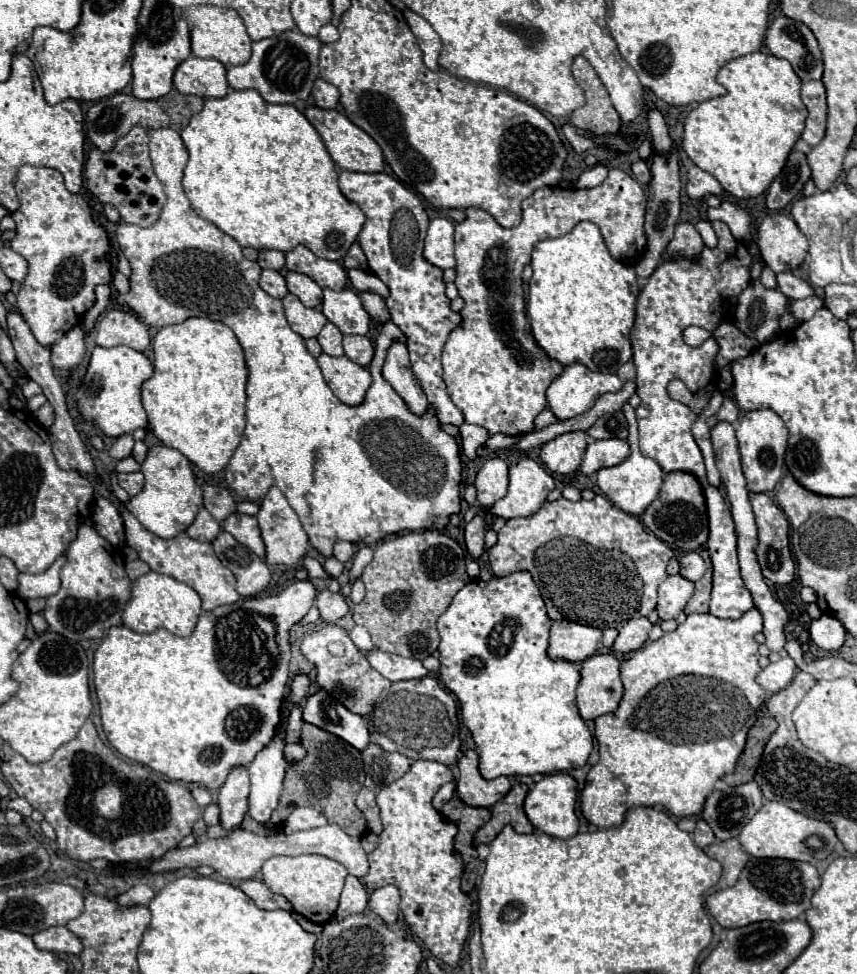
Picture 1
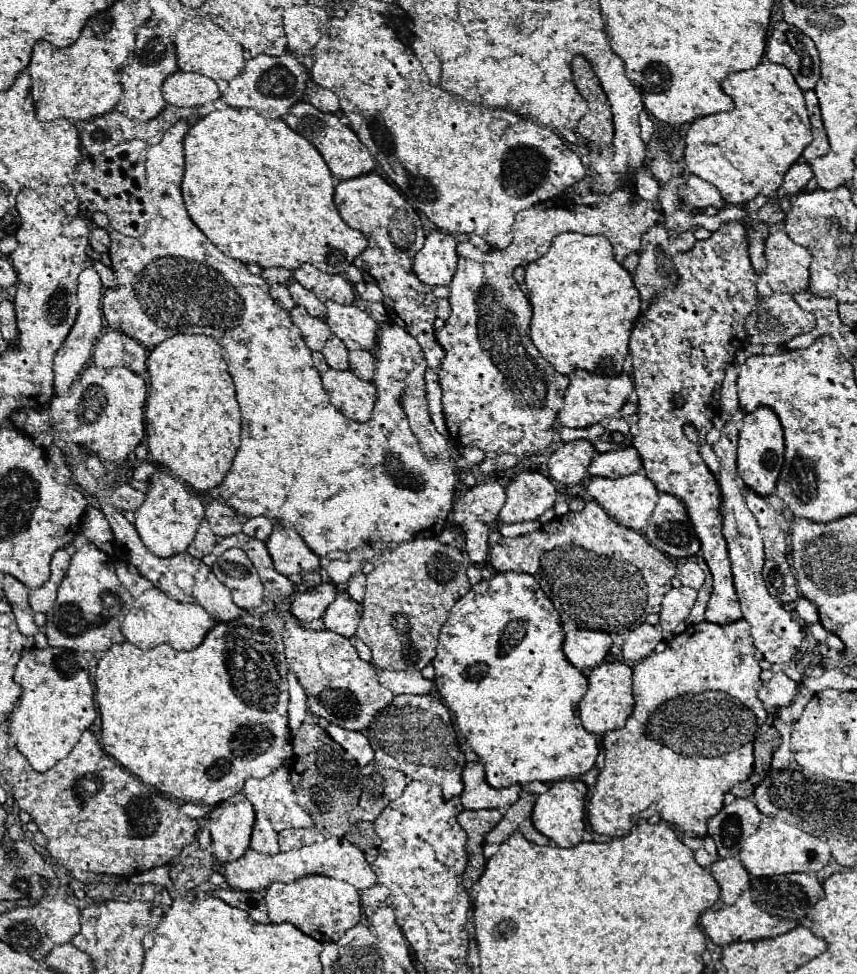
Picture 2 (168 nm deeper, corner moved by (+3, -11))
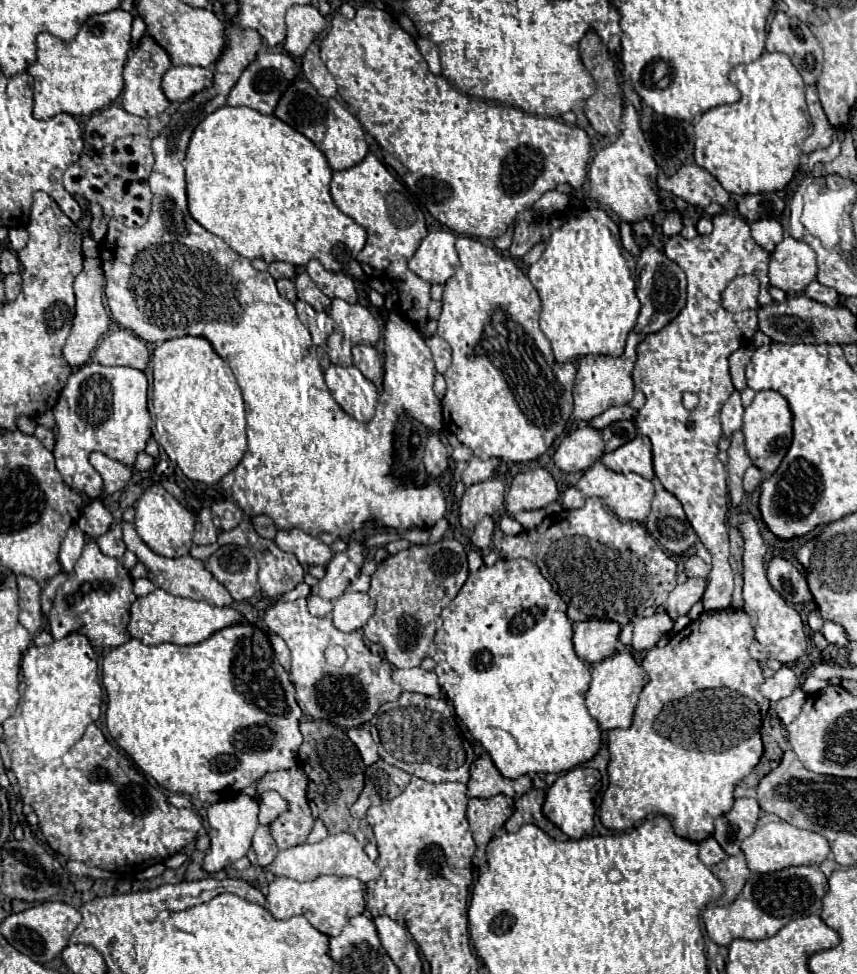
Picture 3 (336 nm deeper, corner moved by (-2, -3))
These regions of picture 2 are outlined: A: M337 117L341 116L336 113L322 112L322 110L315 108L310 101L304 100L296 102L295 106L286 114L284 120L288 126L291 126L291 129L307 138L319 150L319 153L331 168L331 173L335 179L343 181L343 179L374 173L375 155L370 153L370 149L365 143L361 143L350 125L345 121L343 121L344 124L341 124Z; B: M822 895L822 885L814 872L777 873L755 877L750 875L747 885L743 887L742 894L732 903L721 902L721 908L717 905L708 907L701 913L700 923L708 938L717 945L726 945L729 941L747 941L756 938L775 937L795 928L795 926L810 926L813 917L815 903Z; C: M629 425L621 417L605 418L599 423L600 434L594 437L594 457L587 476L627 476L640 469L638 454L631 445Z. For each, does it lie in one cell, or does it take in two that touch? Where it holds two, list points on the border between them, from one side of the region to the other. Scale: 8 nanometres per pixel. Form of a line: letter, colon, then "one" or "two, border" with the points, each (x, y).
A: one
B: one
C: two, border (630, 445), (606, 449), (594, 454)

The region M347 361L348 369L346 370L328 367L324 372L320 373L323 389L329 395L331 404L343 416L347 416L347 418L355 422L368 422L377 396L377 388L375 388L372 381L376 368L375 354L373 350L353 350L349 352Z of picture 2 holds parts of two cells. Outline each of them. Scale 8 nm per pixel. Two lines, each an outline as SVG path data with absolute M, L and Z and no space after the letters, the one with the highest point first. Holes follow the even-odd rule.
M353 350L349 352L348 369L355 373L362 380L372 380L376 368L376 357L372 351Z
M329 367L320 373L320 377L336 410L355 422L368 422L377 396L372 380L362 380L349 369Z

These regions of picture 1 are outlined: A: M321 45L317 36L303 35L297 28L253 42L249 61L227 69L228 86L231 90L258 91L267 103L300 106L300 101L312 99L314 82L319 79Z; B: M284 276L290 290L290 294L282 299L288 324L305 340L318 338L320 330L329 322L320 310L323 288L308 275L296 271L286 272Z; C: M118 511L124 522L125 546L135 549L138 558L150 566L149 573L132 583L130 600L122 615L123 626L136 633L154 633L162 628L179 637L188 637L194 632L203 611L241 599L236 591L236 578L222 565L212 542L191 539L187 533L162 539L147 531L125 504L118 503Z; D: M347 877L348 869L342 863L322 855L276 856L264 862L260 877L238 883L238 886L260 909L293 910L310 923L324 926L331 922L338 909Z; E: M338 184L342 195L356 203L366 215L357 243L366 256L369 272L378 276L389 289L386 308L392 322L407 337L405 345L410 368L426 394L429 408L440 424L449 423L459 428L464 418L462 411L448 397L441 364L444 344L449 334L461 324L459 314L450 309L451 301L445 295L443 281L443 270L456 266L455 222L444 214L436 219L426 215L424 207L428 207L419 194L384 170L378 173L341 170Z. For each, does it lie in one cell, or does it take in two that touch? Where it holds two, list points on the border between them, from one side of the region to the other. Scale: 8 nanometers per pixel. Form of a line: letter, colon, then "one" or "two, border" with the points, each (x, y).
A: one
B: two, border (290, 293), (294, 294), (307, 306), (319, 308)
C: two, border (150, 570), (167, 574), (185, 582), (199, 596), (200, 605), (203, 610)
D: two, border (261, 877), (263, 882), (274, 893), (280, 894), (292, 909)
E: two, border (430, 216), (426, 234), (423, 238), (422, 256), (432, 265), (443, 269)

